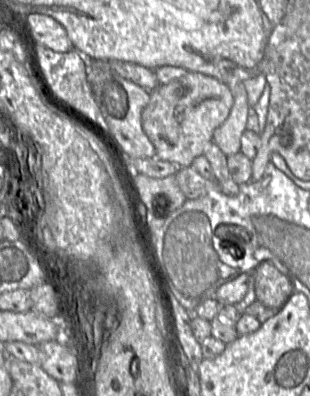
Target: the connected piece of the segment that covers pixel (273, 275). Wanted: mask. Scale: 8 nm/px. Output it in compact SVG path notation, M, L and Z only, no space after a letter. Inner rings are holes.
M264 261L254 270L256 300L264 306L281 309L290 296L288 277L273 262Z

